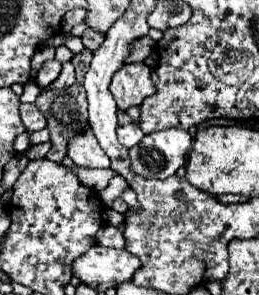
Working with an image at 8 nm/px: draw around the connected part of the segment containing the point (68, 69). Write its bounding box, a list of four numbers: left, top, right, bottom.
[45,62,75,90]

